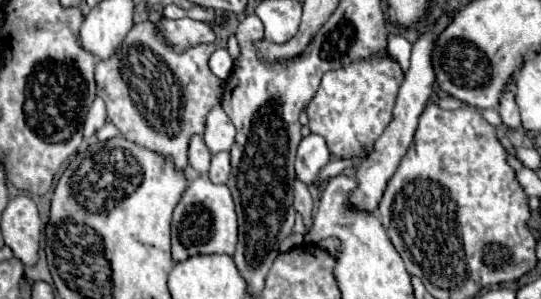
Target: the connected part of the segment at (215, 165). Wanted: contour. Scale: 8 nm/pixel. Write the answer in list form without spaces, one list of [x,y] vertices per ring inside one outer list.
[[[219,152],[211,158],[209,178],[215,184],[225,184],[227,176],[229,176],[229,152]]]

